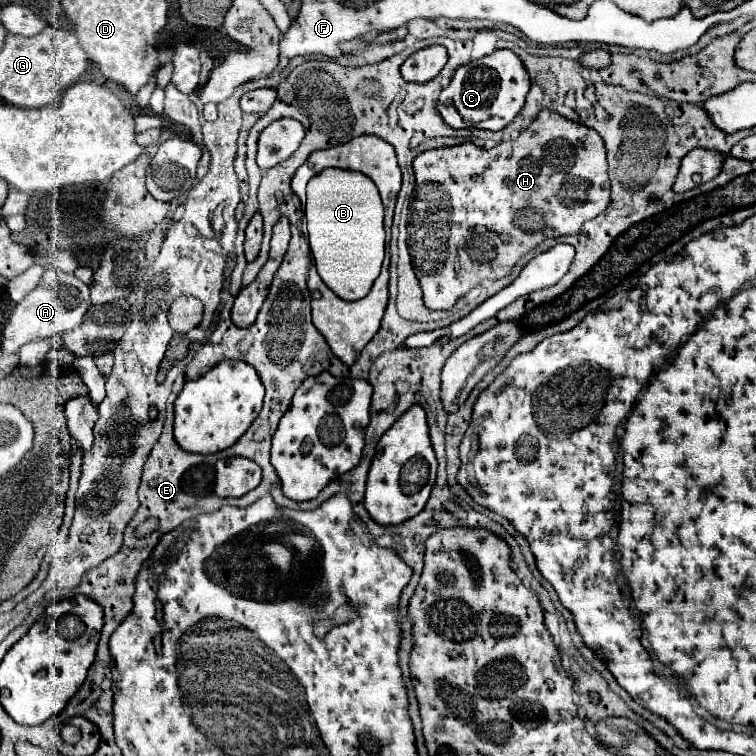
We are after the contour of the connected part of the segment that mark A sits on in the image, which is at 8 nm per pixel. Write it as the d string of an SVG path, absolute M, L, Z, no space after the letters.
M46 270L40 284L18 302L18 306L10 312L4 324L4 340L2 340L2 352L4 354L18 354L18 350L30 342L30 340L46 340L56 334L64 334L68 330L74 330L84 322L84 316L90 308L90 296L88 286L80 282L74 274L66 274L60 270Z

